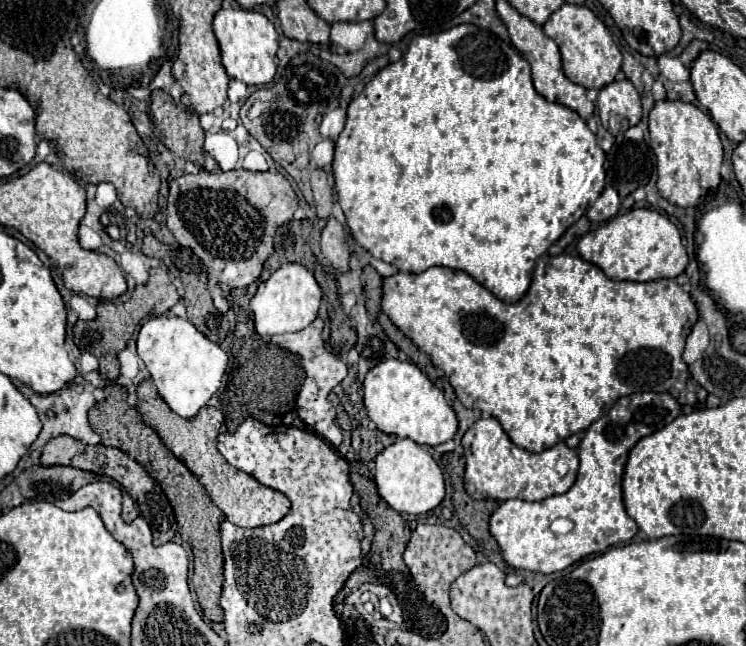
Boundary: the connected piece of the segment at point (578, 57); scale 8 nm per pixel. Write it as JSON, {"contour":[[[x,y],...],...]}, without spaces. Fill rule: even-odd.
{"contour":[[[563,4],[543,26],[543,32],[553,38],[559,46],[559,52],[563,56],[563,72],[565,76],[583,86],[585,90],[595,88],[601,90],[603,86],[611,84],[615,76],[621,70],[621,52],[615,46],[609,30],[605,24],[587,8],[587,6],[573,6]]]}

